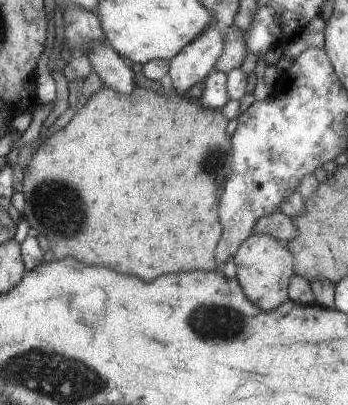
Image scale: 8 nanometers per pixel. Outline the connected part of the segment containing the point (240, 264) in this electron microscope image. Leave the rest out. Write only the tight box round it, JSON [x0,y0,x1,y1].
[234,233,293,311]

